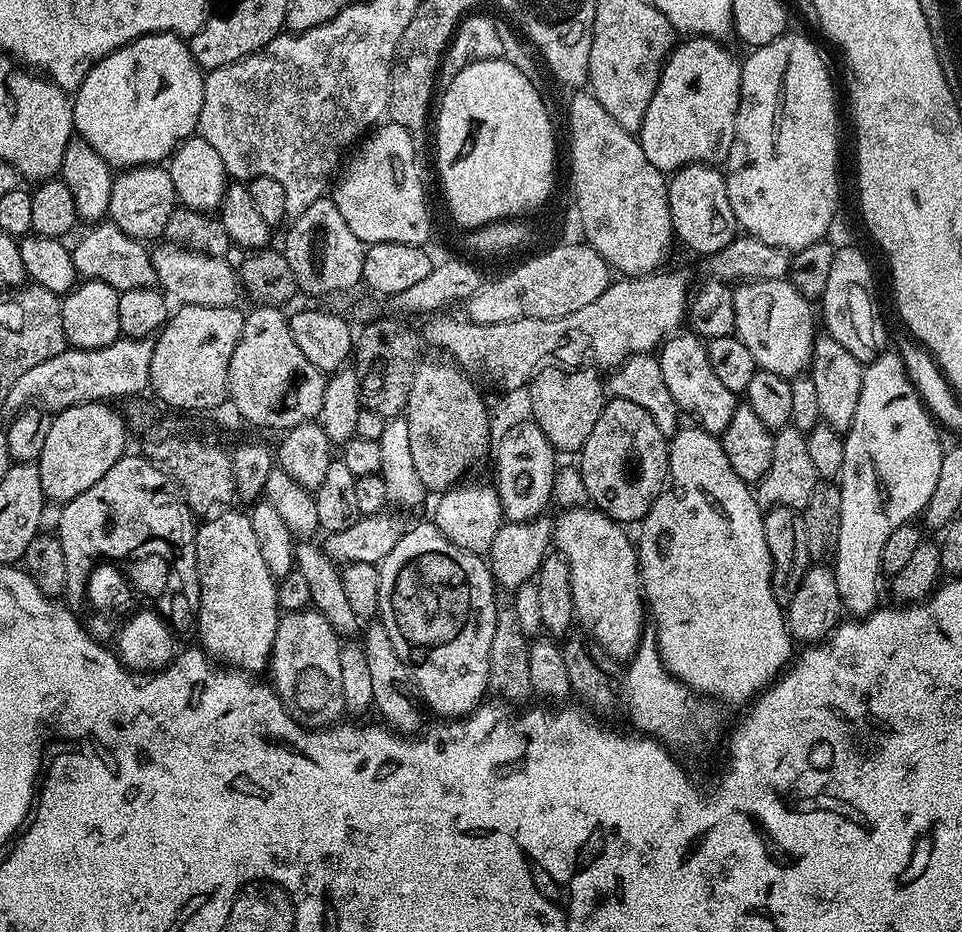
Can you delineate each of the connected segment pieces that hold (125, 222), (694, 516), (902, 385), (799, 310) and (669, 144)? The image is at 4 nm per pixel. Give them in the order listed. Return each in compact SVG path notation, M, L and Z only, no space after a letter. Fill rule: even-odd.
M145 166L135 170L124 170L113 179L110 190L110 206L107 219L116 224L130 238L141 242L156 242L170 222L170 214L178 207L174 182L167 167Z
M695 426L681 427L675 436L671 437L668 445L668 478L669 481L661 492L654 506L639 521L640 540L638 536L638 555L640 558L640 587L644 589L644 602L647 611L656 619L654 635L656 645L660 651L660 657L664 668L671 676L675 676L684 684L687 684L693 693L708 696L721 696L728 704L744 704L756 699L793 659L794 641L788 634L786 612L779 602L775 600L774 591L771 589L772 558L770 547L766 542L766 530L764 529L765 513L756 500L753 489L730 470L730 462L722 450L719 439L701 428Z
M885 350L867 365L862 378L862 394L858 394L858 410L854 422L844 436L844 461L838 483L842 494L842 526L838 530L838 546L834 553L834 571L838 594L845 613L863 618L876 611L876 579L880 576L880 555L888 539L903 524L919 517L934 494L938 473L942 466L945 445L940 445L941 429L920 400L915 386L904 369L902 358L895 351Z
M787 278L782 280L754 280L735 285L735 335L754 354L757 369L785 378L801 375L812 363L812 351L818 335L818 320L812 317L813 301L807 300Z
M696 34L685 40L688 40L685 44L677 43L669 52L656 93L654 98L650 98L650 106L646 106L646 118L642 118L638 133L646 158L650 158L656 169L665 174L677 172L687 164L719 165L727 161L730 146L734 142L734 126L740 101L741 61L738 56L736 60L730 49L723 48L719 39Z

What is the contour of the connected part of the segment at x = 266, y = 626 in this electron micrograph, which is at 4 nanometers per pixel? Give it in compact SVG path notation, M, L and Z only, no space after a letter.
M221 510L196 530L196 569L200 575L199 647L213 661L249 674L260 674L272 659L282 609L276 597L277 577L270 574L247 511Z

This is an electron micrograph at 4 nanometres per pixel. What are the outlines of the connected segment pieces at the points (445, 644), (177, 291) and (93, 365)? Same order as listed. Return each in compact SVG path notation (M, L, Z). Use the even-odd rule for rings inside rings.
M428 522L428 524L414 525L409 532L407 529L401 535L400 541L394 546L394 550L390 550L390 554L386 554L386 558L380 561L378 567L380 570L380 581L378 582L378 606L380 610L378 620L379 623L386 626L386 631L390 634L391 641L394 642L394 650L398 650L398 658L402 658L402 662L406 662L406 666L418 686L423 703L431 711L433 708L440 715L437 717L440 718L459 718L473 712L475 708L480 707L482 701L487 697L484 695L489 695L490 692L488 686L490 641L494 639L494 626L496 625L498 611L498 603L496 604L498 585L492 578L492 569L488 567L485 557L475 556L458 546L454 546L454 542L450 542L450 538L446 538L446 534L442 534L442 530L438 530L435 523Z
M162 242L151 249L153 268L155 269L156 279L161 289L169 296L174 296L179 303L204 305L214 307L231 307L238 301L240 294L240 281L237 271L230 267L223 257L203 255L201 252L190 251L171 242Z
M121 338L101 348L65 348L62 354L38 362L14 382L10 394L3 400L3 407L16 414L29 406L39 406L55 414L63 408L91 404L93 402L116 402L119 396L136 398L143 388L149 387L150 358L153 341L148 338Z

